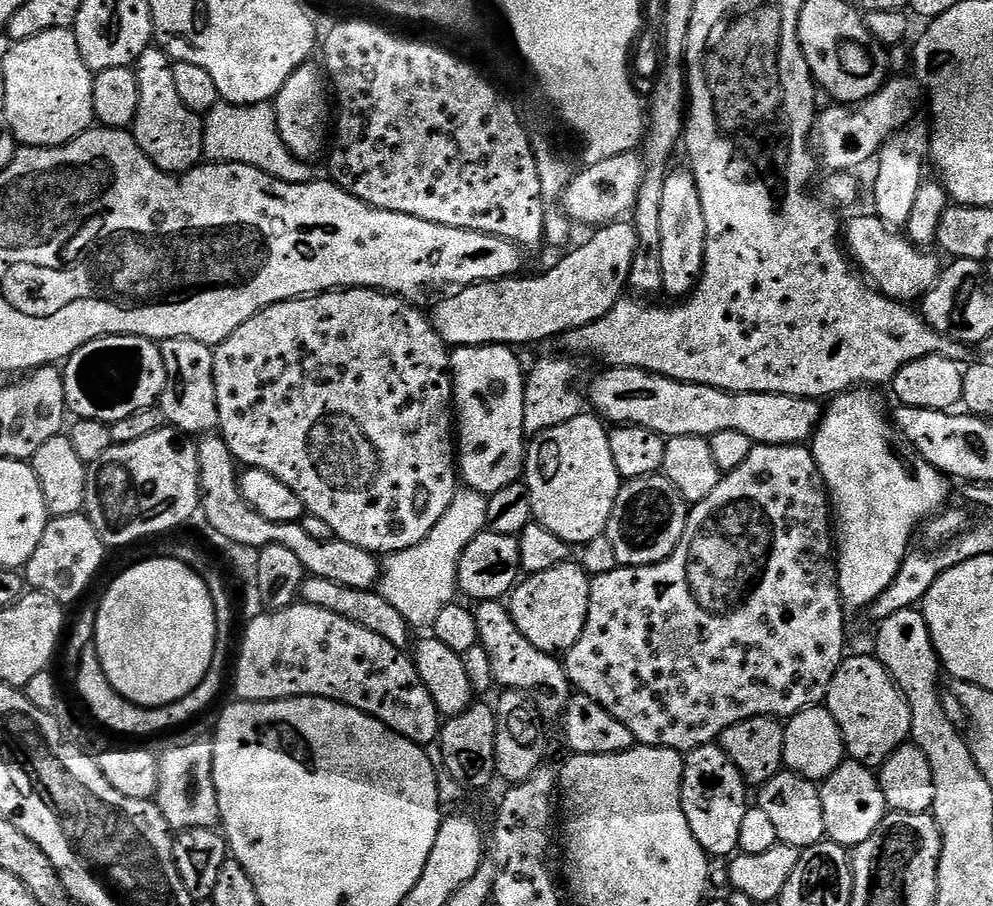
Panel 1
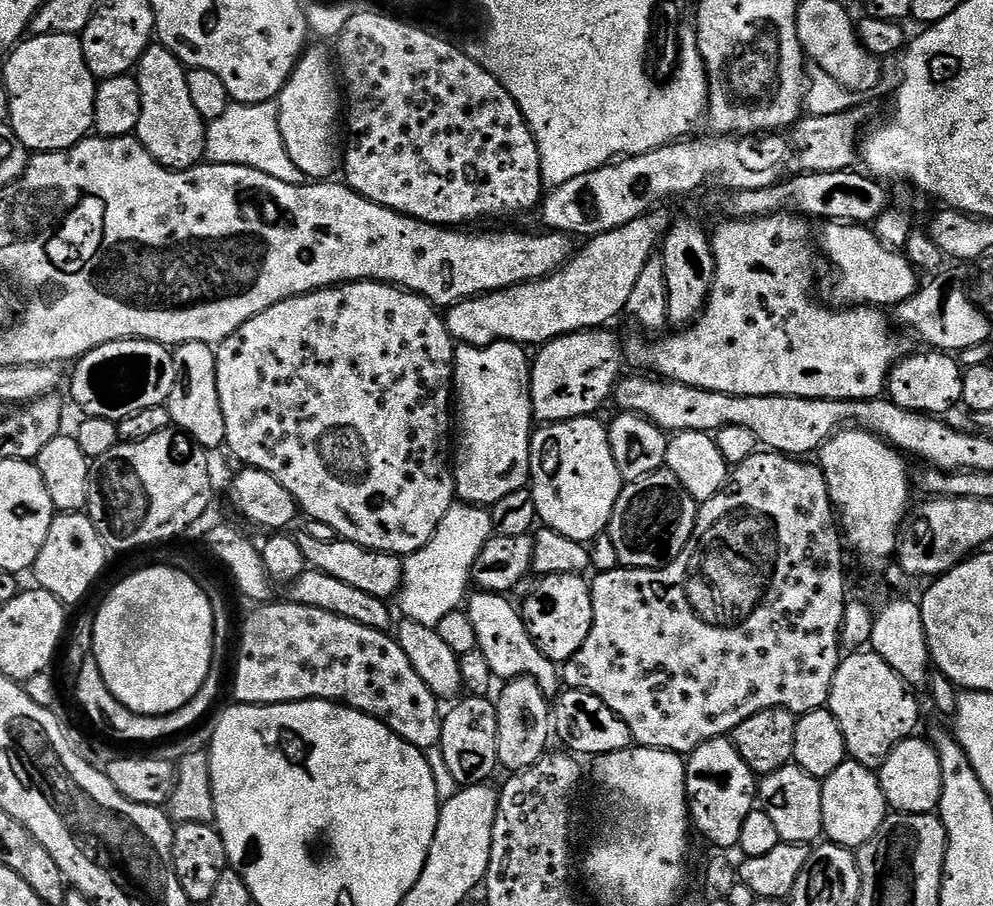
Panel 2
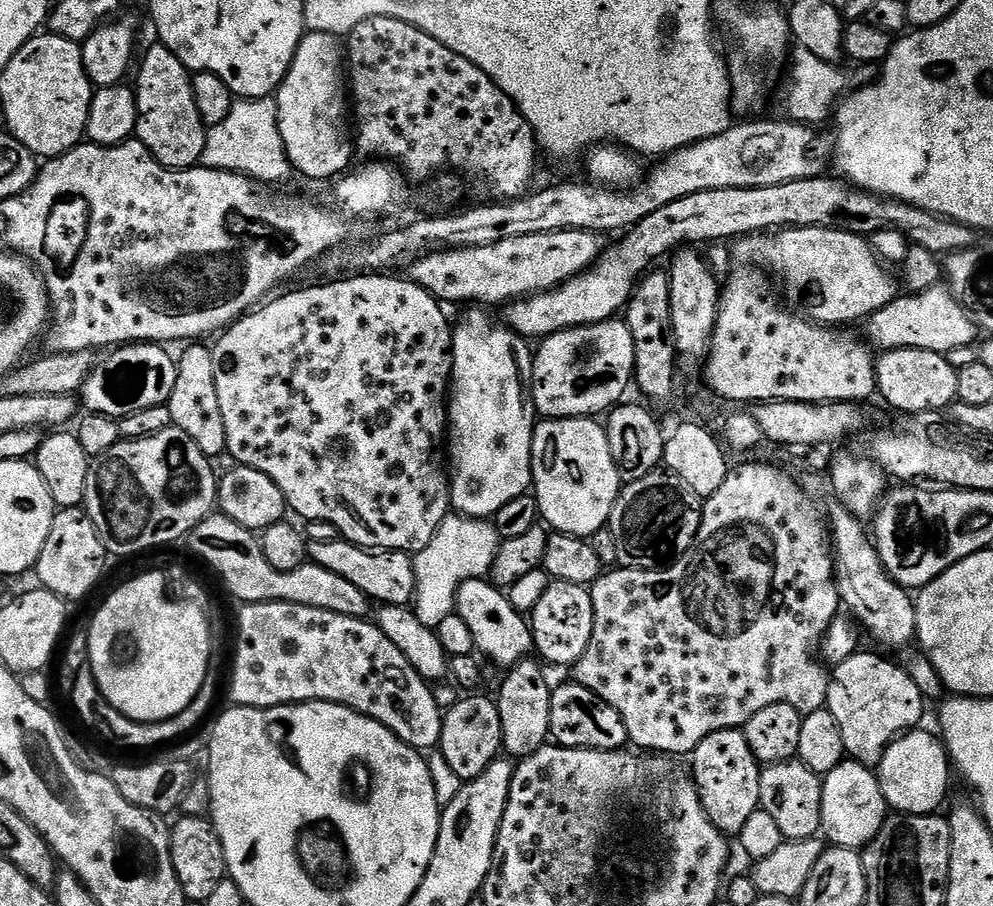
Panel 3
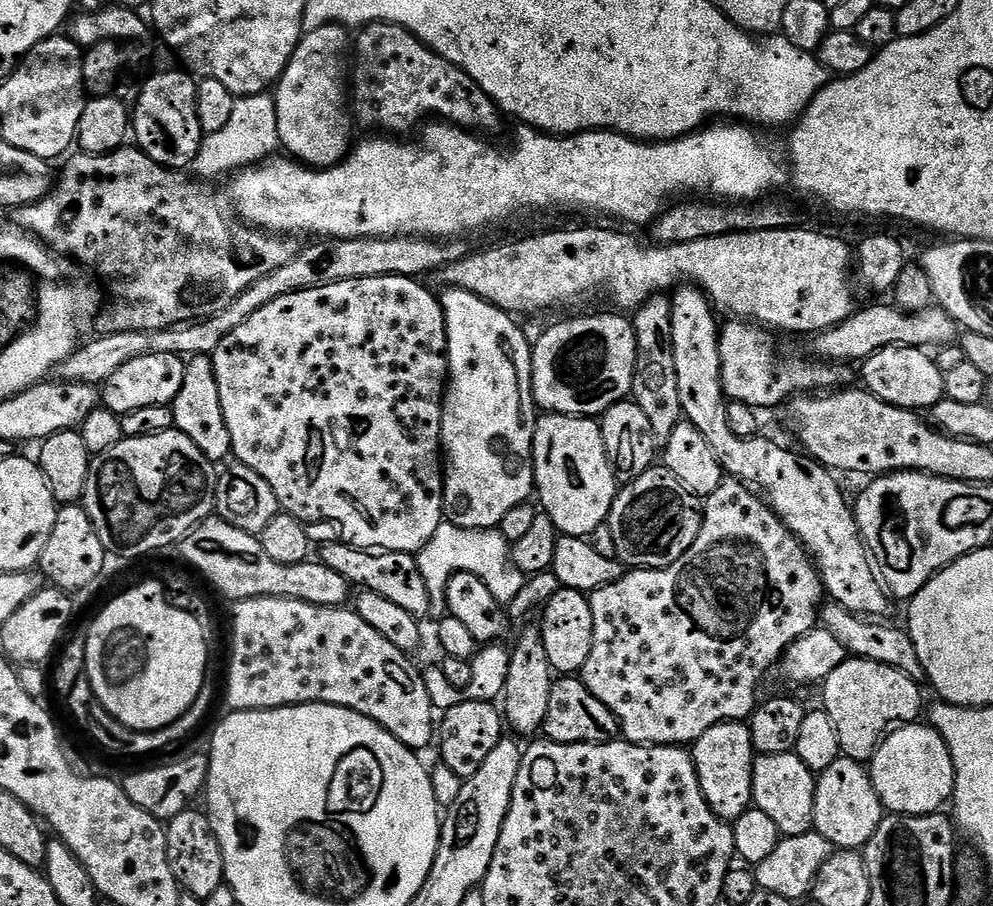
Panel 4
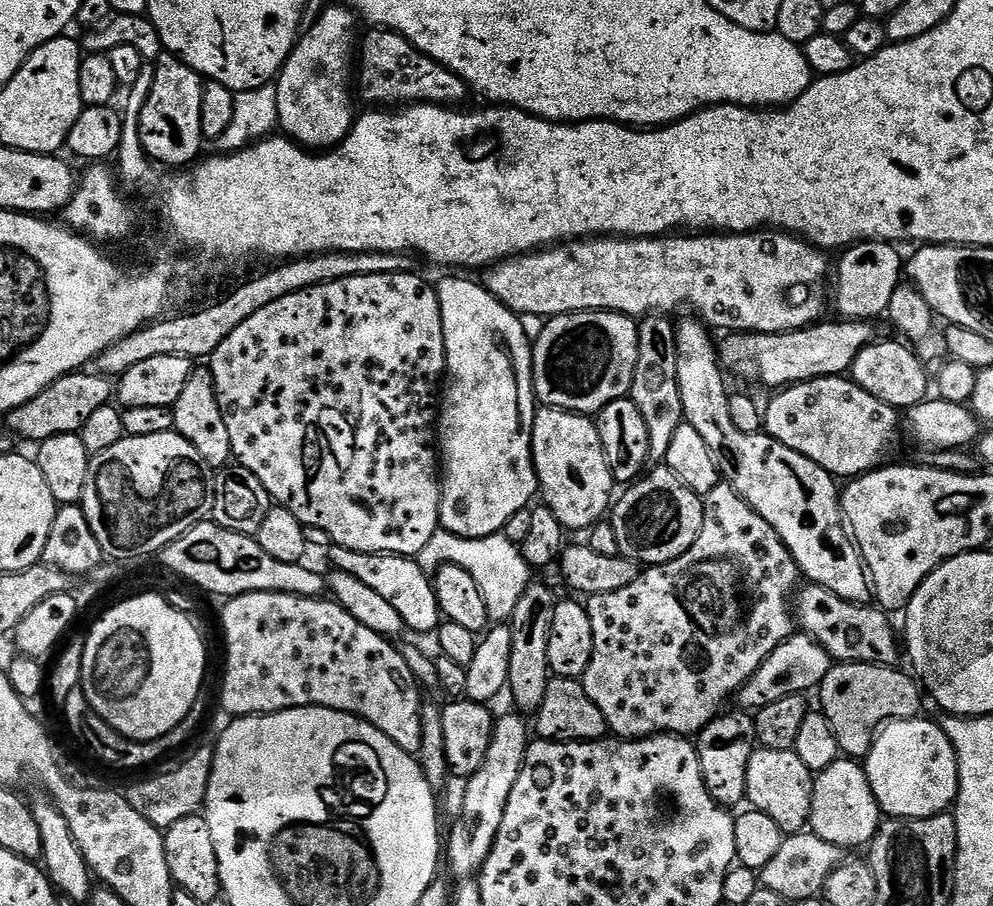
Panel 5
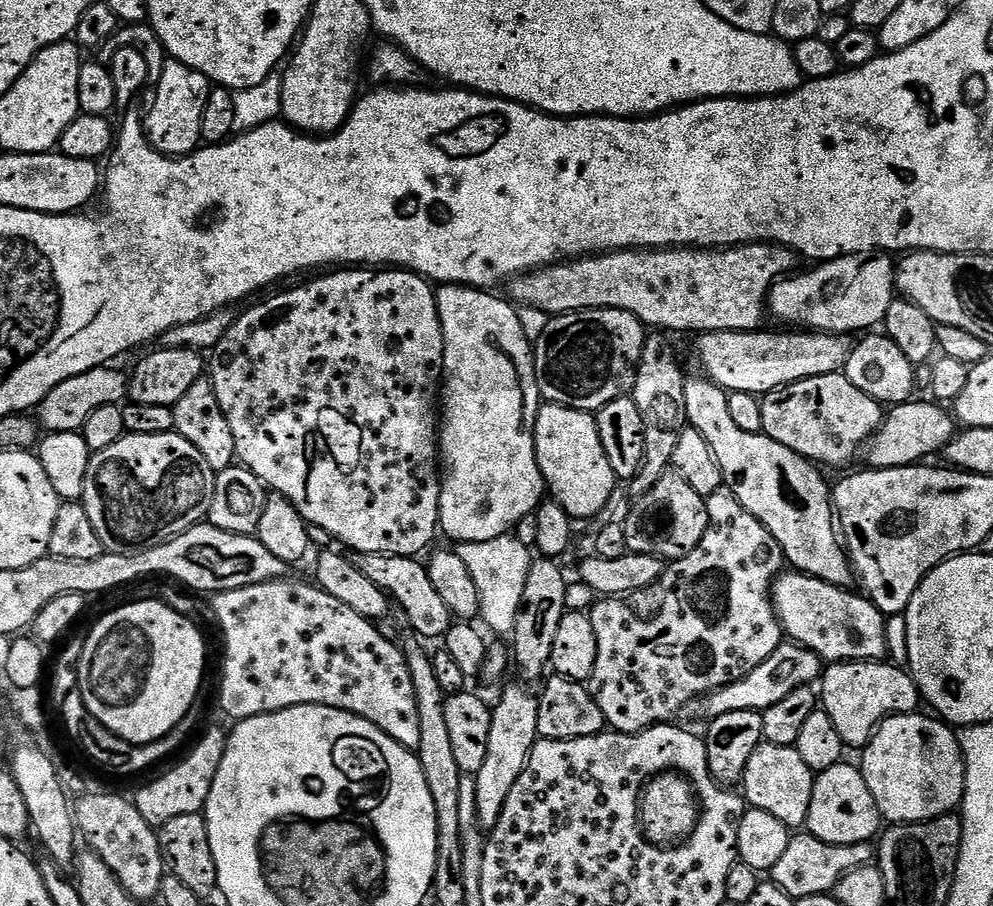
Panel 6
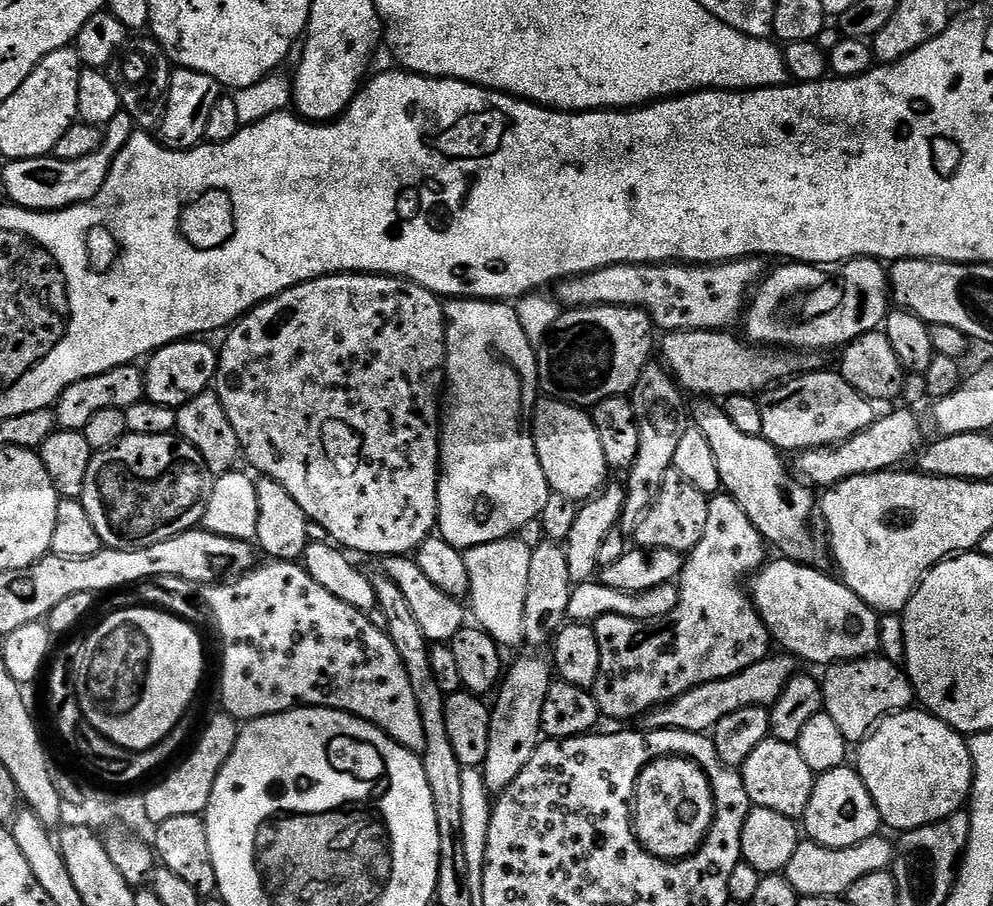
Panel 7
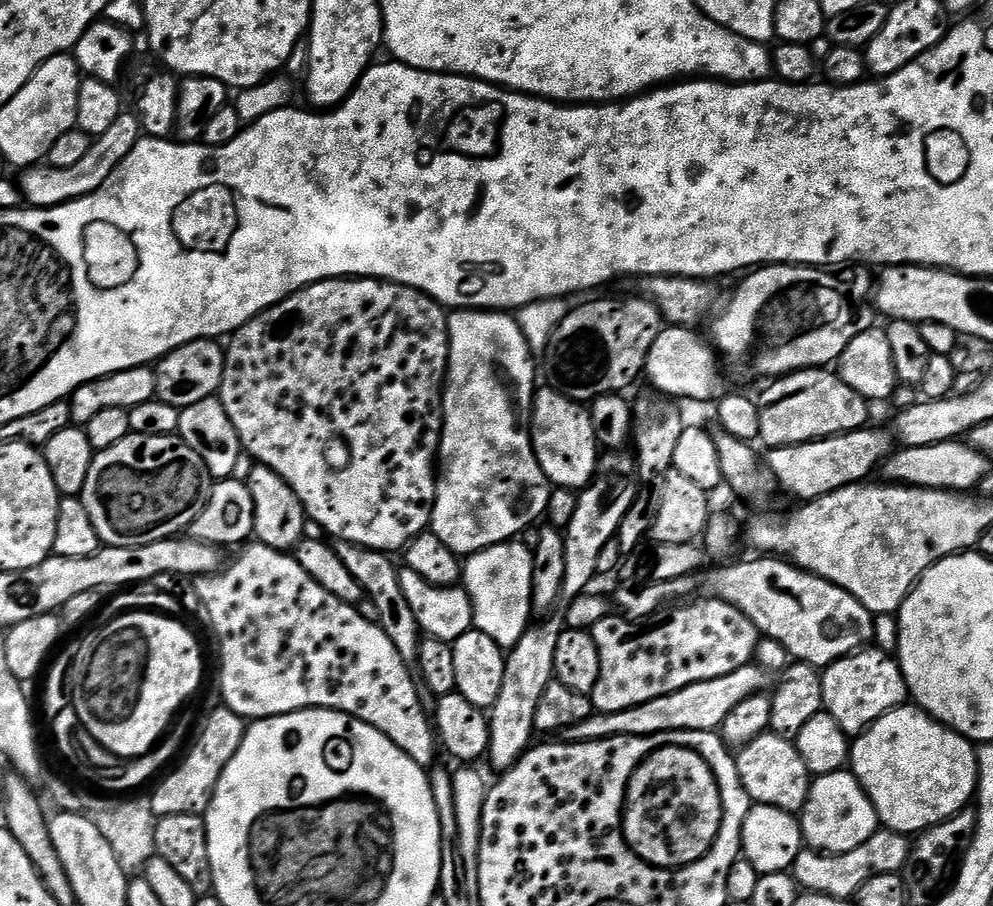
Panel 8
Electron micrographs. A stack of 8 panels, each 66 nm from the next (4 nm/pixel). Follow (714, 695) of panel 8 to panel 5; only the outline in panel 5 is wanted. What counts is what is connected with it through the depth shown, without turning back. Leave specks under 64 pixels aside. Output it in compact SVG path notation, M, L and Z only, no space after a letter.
M800 630L783 640L781 644L758 666L758 670L746 681L738 693L739 707L744 710L759 710L770 706L770 702L778 702L778 698L786 698L790 694L808 694L819 689L826 674L833 668L832 656L809 636Z

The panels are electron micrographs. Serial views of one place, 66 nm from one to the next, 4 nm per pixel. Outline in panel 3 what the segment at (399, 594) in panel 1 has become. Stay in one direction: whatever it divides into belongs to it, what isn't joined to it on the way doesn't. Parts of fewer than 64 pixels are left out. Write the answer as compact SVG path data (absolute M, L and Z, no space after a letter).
M459 514L445 516L434 538L430 538L423 550L412 556L416 583L414 611L418 622L434 630L442 618L453 615L457 588L462 582L478 580L491 573L500 542L501 537L491 519L475 520Z

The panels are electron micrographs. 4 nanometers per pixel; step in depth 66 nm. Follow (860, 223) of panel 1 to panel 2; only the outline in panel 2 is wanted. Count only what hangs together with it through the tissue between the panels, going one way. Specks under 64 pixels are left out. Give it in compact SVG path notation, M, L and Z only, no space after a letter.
M828 222L818 232L818 248L826 259L832 263L836 271L836 281L832 284L831 303L836 306L871 306L881 310L895 309L897 304L906 302L906 298L915 296L916 289L921 287L922 280L918 275L918 269L908 261L903 251L895 248L887 248L871 227L863 224L841 224L839 222Z

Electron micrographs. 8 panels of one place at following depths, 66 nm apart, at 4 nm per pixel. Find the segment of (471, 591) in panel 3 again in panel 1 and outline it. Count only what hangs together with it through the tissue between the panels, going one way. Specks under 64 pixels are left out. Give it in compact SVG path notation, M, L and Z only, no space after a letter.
M486 600L477 603L474 608L478 622L480 644L487 650L492 663L492 679L501 689L513 692L525 692L538 706L545 721L559 721L568 703L571 702L574 689L568 680L568 671L553 653L543 652L529 642L526 634L514 626L507 607L498 600Z

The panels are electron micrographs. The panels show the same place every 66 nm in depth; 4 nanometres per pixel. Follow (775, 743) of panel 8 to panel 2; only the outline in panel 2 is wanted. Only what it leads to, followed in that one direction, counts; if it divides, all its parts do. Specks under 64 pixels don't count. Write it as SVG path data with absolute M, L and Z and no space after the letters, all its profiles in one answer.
M793 762L782 766L782 770L774 770L774 774L759 781L758 808L770 817L770 822L774 822L783 843L812 846L824 836L823 789L824 785L817 777L806 774L806 770Z

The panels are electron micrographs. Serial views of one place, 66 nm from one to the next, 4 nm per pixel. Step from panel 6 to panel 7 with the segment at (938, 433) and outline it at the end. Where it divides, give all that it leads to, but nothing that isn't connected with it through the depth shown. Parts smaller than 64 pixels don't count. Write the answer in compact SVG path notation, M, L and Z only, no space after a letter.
M900 408L885 416L877 415L866 430L854 434L849 440L843 440L841 444L833 444L831 448L810 448L807 452L799 453L795 457L796 464L794 460L794 472L813 489L827 490L841 484L846 478L895 469L912 455L913 459L921 448L919 418L910 409Z

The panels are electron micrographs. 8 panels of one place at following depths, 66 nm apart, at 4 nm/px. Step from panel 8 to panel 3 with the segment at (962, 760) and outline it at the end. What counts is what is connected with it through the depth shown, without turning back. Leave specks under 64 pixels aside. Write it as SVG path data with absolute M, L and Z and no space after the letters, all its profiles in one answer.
M913 730L910 732L905 732L904 735L899 736L893 744L889 746L886 750L886 754L882 758L878 769L878 775L880 777L880 785L882 786L882 794L886 798L889 809L895 810L897 813L903 814L905 816L930 816L941 811L940 803L948 796L948 768L950 772L950 761L948 758L948 750L944 747L939 735L933 734L932 736L925 730Z

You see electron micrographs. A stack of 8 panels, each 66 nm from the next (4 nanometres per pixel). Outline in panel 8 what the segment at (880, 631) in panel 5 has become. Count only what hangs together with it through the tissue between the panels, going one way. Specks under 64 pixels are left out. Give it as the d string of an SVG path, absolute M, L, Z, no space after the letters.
M783 558L756 559L760 560L744 560L741 564L728 564L725 568L711 568L710 566L705 570L666 582L644 582L641 588L620 586L624 588L617 590L614 604L617 609L621 608L619 611L627 619L640 622L645 618L655 617L659 613L656 611L663 604L670 603L671 600L682 600L680 602L687 601L689 598L725 600L727 604L734 606L742 614L746 614L746 618L750 618L750 622L754 622L761 637L768 639L769 636L774 643L781 644L792 655L793 661L801 664L813 664L815 668L821 670L840 659L841 656L850 656L853 652L861 651L871 641L868 639L872 636L874 616L873 613L866 610L866 606L862 606L862 602L858 602L858 598L854 598L846 590L834 586L830 581L815 576L813 572L804 572Z

